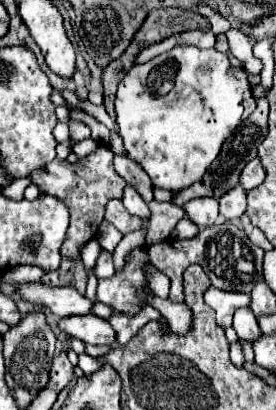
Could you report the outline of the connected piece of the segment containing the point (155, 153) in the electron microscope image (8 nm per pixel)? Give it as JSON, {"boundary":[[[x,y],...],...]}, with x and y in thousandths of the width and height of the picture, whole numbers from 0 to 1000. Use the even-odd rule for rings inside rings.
{"boundary":[[[641,110],[627,115],[620,124],[518,154],[518,159],[489,159],[453,188],[446,198],[431,202],[431,217],[424,217],[424,237],[417,237],[417,280],[424,280],[424,300],[431,300],[431,315],[438,315],[438,334],[453,344],[453,363],[460,363],[460,383],[467,388],[489,388],[518,417],[547,432],[554,451],[562,456],[583,456],[583,461],[612,461],[612,466],[656,466],[670,456],[692,456],[692,446],[721,441],[750,407],[779,393],[779,383],[793,378],[801,368],[801,354],[808,344],[851,320],[851,310],[866,300],[880,300],[909,276],[924,271],[924,237],[909,227],[909,212],[902,212],[902,198],[895,198],[895,183],[880,168],[851,168],[837,163],[830,154],[830,139],[815,129],[793,129],[786,120],[721,120],[721,115],[692,115],[692,110]]]}

